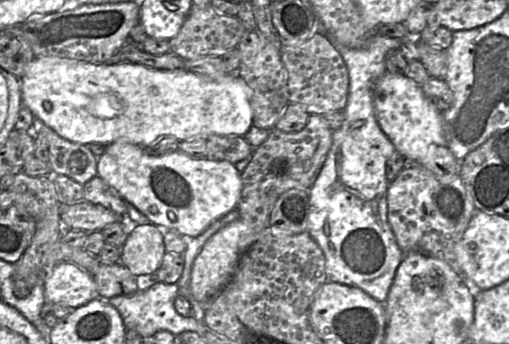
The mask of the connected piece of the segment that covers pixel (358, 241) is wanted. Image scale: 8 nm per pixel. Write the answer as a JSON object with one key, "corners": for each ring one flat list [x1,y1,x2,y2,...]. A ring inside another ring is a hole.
{"corners":[[372,33,360,48,337,43,327,34,343,58,349,75,349,94,342,126,333,131,332,146,324,165,310,190,308,232,325,257,327,281,356,287,384,304,397,268,404,258,388,222,386,164,395,147,381,130,374,112,373,97,377,81,386,73,385,57,392,49,400,49,401,39]]}

